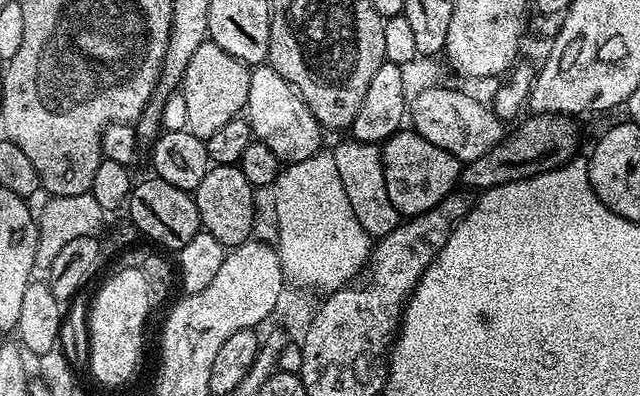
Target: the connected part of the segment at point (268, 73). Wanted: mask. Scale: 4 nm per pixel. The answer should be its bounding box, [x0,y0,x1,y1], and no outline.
[244,64,323,164]

